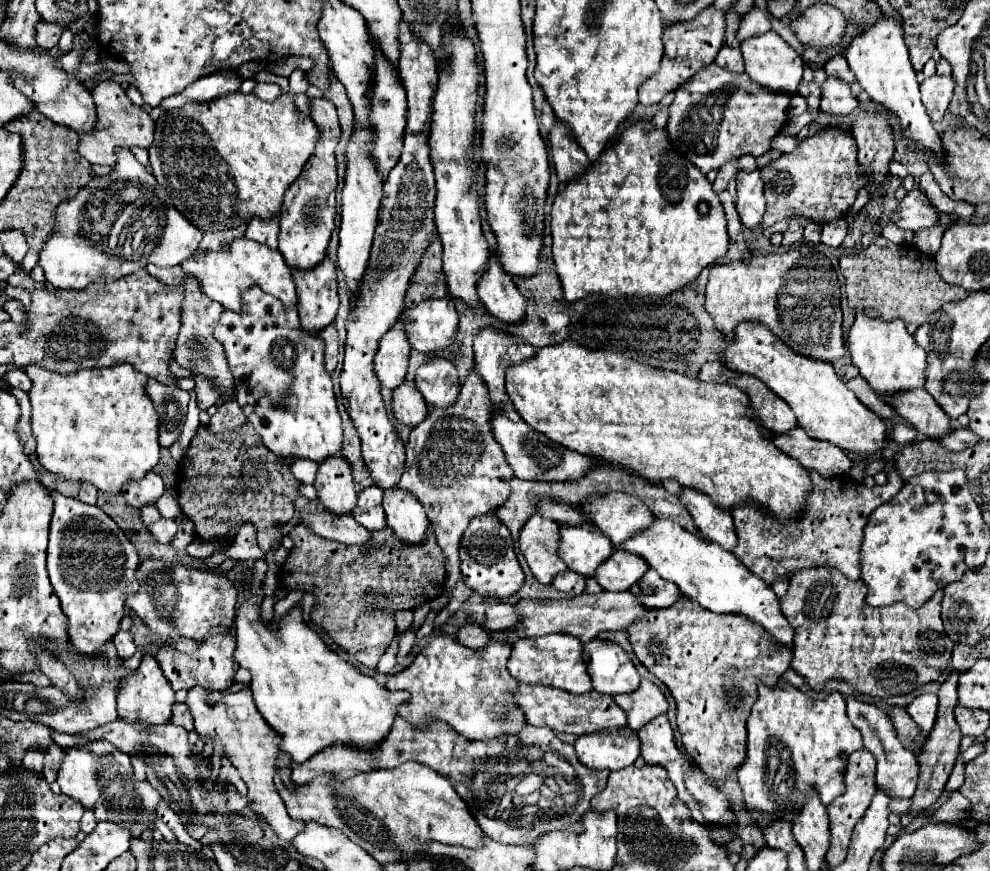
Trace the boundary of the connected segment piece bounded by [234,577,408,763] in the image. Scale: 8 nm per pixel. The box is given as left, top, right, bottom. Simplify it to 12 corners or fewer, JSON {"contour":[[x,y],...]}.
{"contour":[[242,579],[234,659],[304,763],[374,749],[406,691],[332,651],[296,603],[278,623]]}

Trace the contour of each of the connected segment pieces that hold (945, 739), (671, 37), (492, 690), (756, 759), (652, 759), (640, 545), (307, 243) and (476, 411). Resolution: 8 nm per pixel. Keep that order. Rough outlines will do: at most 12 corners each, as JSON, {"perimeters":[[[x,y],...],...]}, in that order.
{"perimeters":[[[958,671],[938,689],[934,729],[924,745],[910,811],[926,811],[944,791],[960,751],[954,721]],[[708,5],[666,25],[660,71],[638,89],[642,105],[712,63],[726,11]],[[436,635],[388,675],[412,725],[466,739],[516,733],[510,643]],[[760,683],[744,807],[792,823],[844,793],[862,747],[838,691]],[[666,715],[638,731],[646,765],[668,771],[692,817],[710,827],[688,793],[690,761],[674,743]],[[658,519],[622,549],[714,613],[792,645],[776,593],[732,551]],[[310,99],[316,151],[288,187],[278,249],[288,267],[326,257],[336,215],[340,123]],[[474,369],[406,443],[398,487],[424,505],[446,555],[510,495],[496,405]]]}

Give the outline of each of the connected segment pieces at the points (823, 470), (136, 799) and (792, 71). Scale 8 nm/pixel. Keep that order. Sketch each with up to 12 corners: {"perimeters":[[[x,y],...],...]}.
{"perimeters":[[[802,427],[778,437],[778,447],[824,477],[848,475],[852,461],[830,441]],[[108,741],[64,747],[58,785],[114,823],[154,811],[130,757]],[[776,31],[740,43],[746,73],[798,93],[804,61]]]}

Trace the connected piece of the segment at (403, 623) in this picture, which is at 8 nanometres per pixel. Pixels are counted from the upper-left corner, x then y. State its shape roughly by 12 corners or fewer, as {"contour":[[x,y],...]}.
{"contour":[[396,611],[396,631],[404,633],[412,627],[414,613],[408,611]]}

